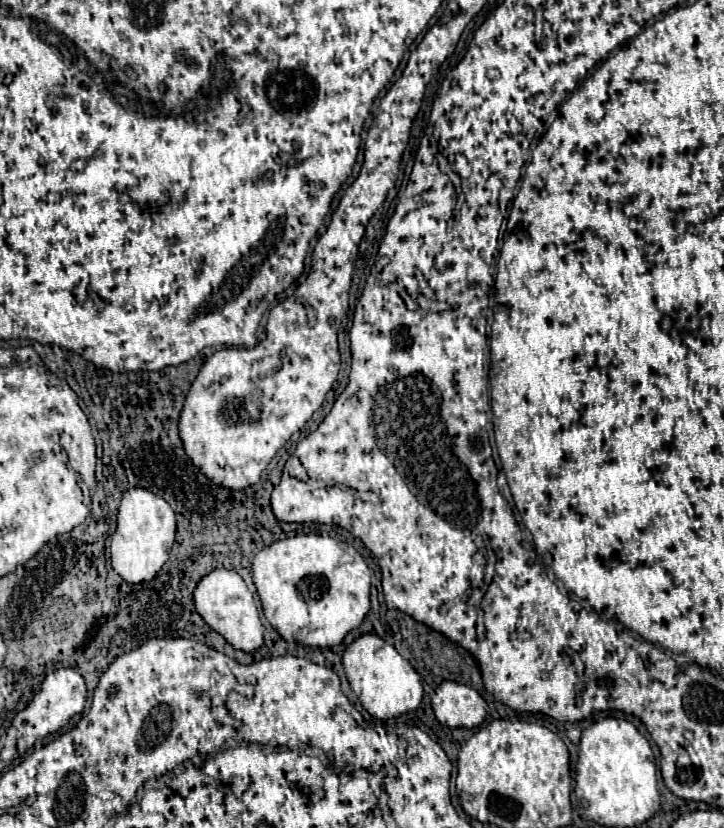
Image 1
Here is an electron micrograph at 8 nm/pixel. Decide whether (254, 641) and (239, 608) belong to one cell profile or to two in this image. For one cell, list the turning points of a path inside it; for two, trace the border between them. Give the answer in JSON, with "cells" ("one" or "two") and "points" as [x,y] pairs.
{"cells":"one","points":[[252,621]]}

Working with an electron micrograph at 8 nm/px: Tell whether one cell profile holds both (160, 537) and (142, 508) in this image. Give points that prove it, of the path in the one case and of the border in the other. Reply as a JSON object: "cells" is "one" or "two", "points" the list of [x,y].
{"cells":"one","points":[[153,523]]}

